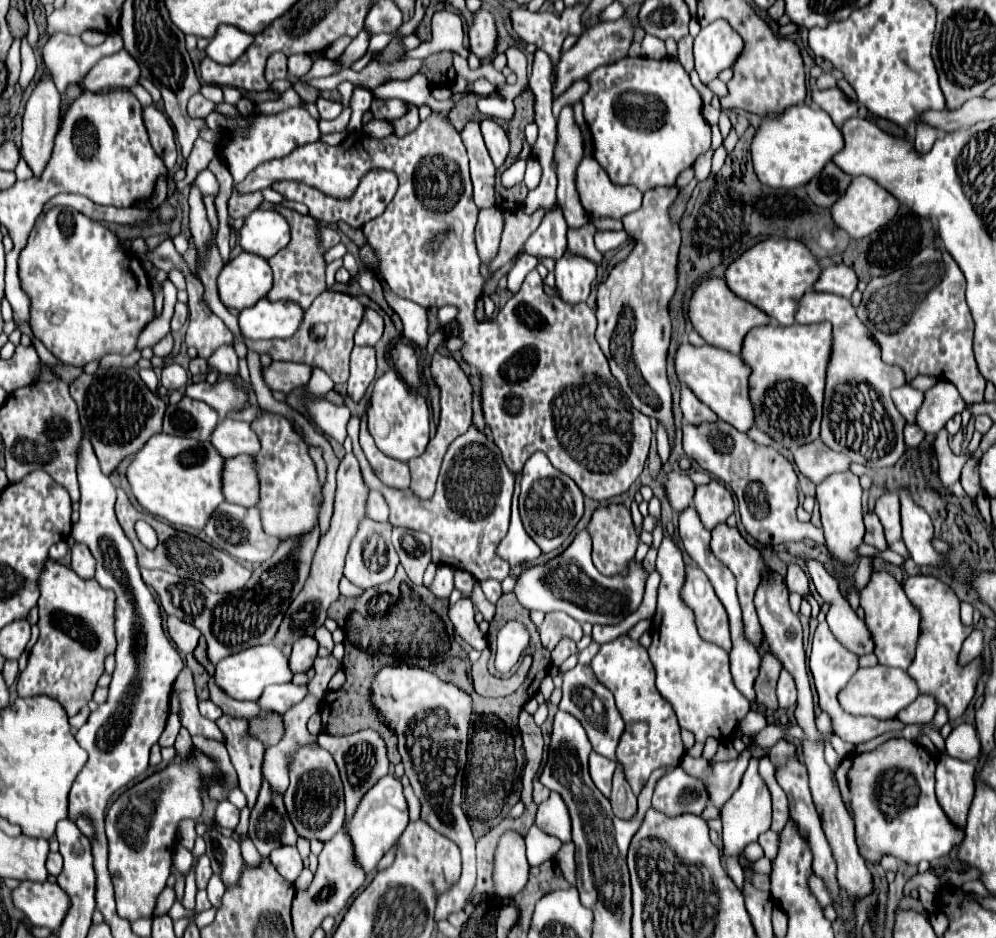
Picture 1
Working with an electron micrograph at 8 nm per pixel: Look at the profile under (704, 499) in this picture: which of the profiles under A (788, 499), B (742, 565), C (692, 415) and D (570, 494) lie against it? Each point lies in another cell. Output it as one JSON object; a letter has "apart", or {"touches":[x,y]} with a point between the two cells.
{"A":{"touches":[723,484]},"B":{"touches":[717,525]},"C":"apart","D":"apart"}

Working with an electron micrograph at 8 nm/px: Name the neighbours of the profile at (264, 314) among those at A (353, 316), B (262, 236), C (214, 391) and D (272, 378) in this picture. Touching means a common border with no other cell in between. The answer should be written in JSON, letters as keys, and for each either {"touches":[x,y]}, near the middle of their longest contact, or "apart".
{"A":{"touches":[279,338]},"B":"apart","C":"apart","D":"apart"}

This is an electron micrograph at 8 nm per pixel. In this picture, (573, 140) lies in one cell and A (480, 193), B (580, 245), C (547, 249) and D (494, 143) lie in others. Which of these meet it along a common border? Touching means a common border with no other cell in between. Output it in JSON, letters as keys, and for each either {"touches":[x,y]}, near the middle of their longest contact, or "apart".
{"A":"apart","B":{"touches":[579,226]},"C":{"touches":[563,214]},"D":"apart"}

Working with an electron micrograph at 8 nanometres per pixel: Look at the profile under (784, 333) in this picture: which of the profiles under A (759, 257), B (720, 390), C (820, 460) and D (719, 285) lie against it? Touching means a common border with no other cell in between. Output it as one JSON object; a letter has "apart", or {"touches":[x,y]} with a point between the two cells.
{"A":{"touches":[781,324]},"B":{"touches":[747,389]},"C":{"touches":[805,444]},"D":{"touches":[748,331]}}

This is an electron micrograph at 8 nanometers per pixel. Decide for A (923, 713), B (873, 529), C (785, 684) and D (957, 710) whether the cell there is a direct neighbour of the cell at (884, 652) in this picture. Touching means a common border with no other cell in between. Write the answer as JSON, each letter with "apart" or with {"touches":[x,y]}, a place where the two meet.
{"A":"apart","B":"apart","C":"apart","D":{"touches":[920,622]}}

